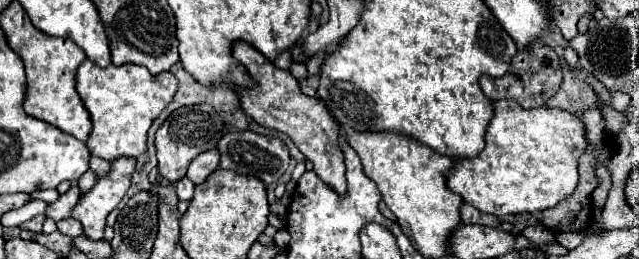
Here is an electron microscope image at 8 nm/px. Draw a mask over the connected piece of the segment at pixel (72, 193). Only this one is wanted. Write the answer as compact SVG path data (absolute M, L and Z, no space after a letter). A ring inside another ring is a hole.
M72 187L70 191L62 193L56 203L52 203L48 207L46 217L54 219L54 221L62 221L62 219L70 217L72 215L72 209L74 209L74 203L78 203L78 199L80 199L80 189L78 187Z

